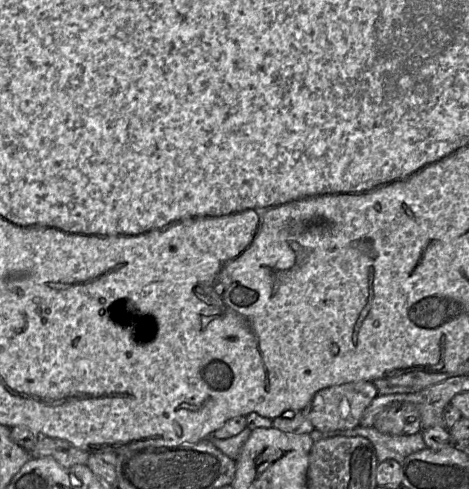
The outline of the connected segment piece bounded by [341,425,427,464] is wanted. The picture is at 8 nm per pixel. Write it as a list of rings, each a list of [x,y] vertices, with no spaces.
[[[358,425],[352,429],[342,430],[341,436],[362,436],[370,440],[376,449],[379,462],[394,459],[402,464],[410,454],[427,448],[421,431],[412,435],[389,435],[378,431],[374,426]]]

